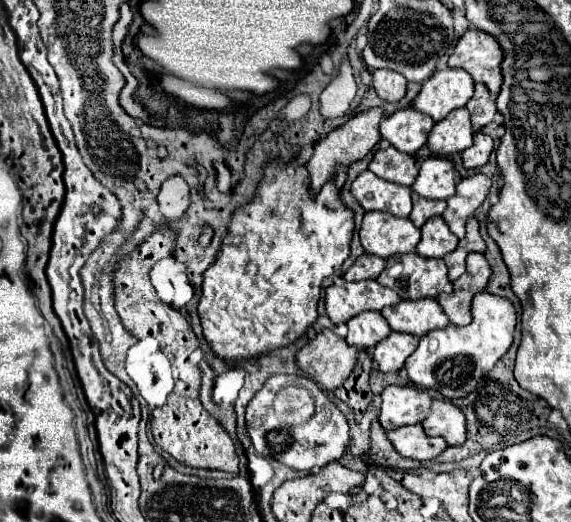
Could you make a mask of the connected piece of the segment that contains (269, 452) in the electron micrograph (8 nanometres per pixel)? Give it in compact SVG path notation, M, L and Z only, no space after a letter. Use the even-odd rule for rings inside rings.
M272 375L266 385L254 395L254 399L248 403L246 409L246 431L248 437L254 445L254 449L264 455L270 457L290 469L298 469L298 471L310 471L314 467L324 467L330 461L336 461L342 457L344 449L348 447L348 423L346 417L334 407L334 403L330 403L326 399L326 395L320 391L320 387L306 377L298 377L298 375ZM290 383L304 383L306 389L312 391L312 399L314 399L314 413L312 417L302 423L302 425L288 425L284 419L280 419L274 413L272 401L278 393L280 387L286 387Z

